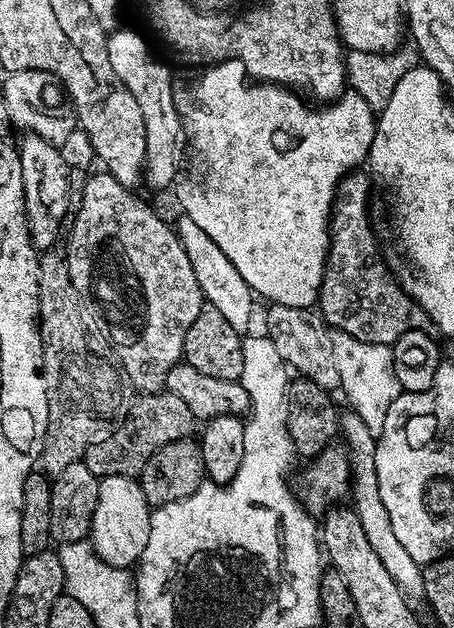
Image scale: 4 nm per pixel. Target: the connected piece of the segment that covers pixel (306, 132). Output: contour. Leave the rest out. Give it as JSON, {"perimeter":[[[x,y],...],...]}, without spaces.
{"perimeter":[[[221,60],[197,72],[197,76],[177,75],[172,82],[188,151],[186,164],[192,167],[192,172],[185,171],[178,180],[183,215],[214,238],[259,299],[268,300],[269,305],[312,308],[320,299],[330,217],[340,181],[367,161],[377,113],[355,90],[345,91],[323,106],[307,108],[287,86],[250,82],[241,60]]]}

